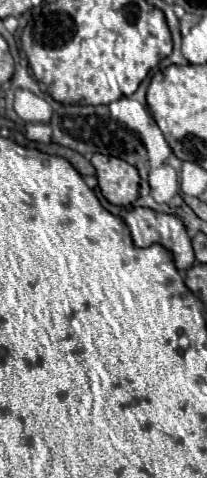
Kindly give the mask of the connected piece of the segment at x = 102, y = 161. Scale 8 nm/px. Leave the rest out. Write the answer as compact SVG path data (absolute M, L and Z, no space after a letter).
M100 153L92 157L92 165L96 167L100 191L112 205L126 207L138 199L140 177L136 167L118 157L106 157Z

